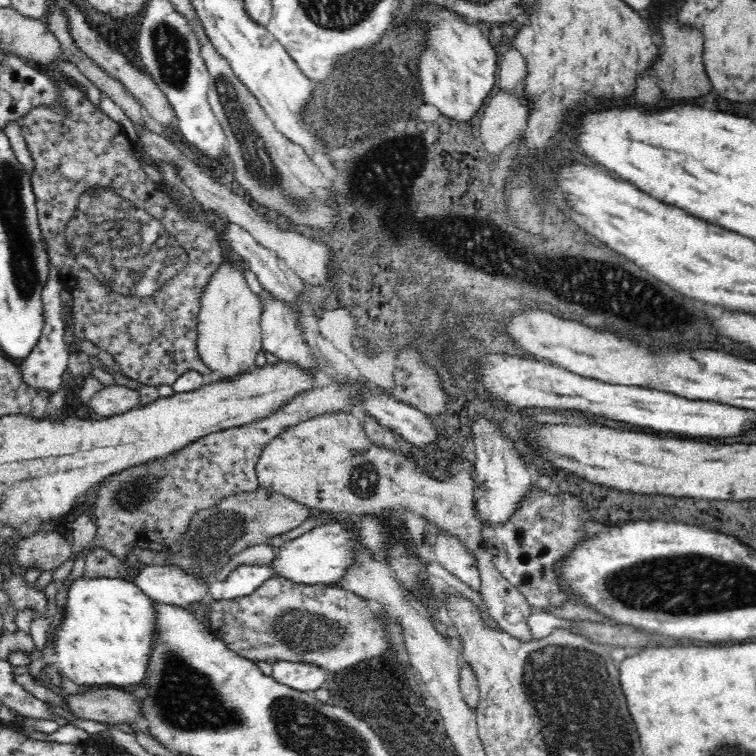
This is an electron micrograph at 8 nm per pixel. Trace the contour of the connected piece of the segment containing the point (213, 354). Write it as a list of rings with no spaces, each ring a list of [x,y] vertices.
[[[231,255],[213,272],[201,294],[197,349],[200,359],[210,369],[210,380],[232,380],[237,374],[249,371],[262,350],[262,309],[258,295],[252,292],[246,281],[248,274],[249,270]]]

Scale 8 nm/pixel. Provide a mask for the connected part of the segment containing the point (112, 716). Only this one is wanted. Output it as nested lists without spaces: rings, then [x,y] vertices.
[[[90,688],[89,690],[83,692],[83,694],[79,693],[75,695],[62,696],[66,697],[67,704],[69,704],[71,712],[76,717],[84,720],[96,720],[96,722],[107,722],[110,725],[117,725],[138,722],[138,718],[142,717],[140,701],[138,701],[138,699],[134,699],[130,693],[126,693],[120,688]]]

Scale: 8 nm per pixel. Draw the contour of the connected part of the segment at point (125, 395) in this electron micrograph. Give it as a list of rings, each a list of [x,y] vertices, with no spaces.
[[[116,384],[96,392],[88,405],[96,414],[104,418],[114,414],[124,414],[138,406],[138,403],[139,391]]]

